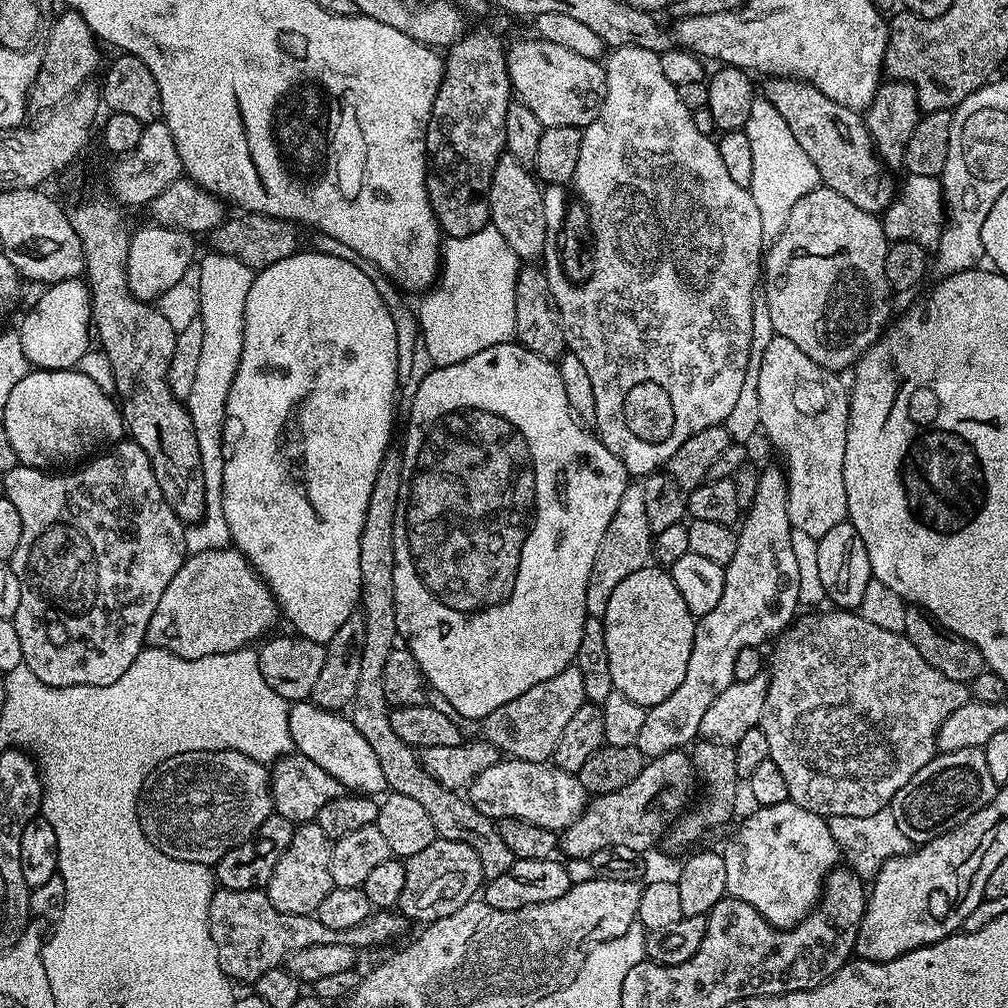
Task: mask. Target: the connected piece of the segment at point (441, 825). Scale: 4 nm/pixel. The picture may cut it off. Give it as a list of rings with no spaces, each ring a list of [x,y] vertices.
[[[390,446],[382,458],[382,466],[378,466],[378,478],[374,478],[374,490],[366,506],[366,522],[362,522],[362,538],[358,546],[359,607],[366,622],[366,643],[362,645],[362,667],[358,673],[358,690],[354,690],[350,705],[350,719],[358,734],[370,742],[370,750],[374,750],[374,755],[378,757],[385,785],[391,791],[406,794],[406,798],[415,798],[426,809],[426,814],[430,814],[430,822],[434,822],[439,839],[466,842],[466,846],[478,854],[478,862],[482,862],[485,881],[490,881],[498,878],[498,874],[506,874],[506,870],[510,870],[512,863],[517,860],[510,846],[506,846],[506,841],[502,839],[499,823],[482,814],[482,810],[474,810],[467,795],[430,778],[422,766],[417,749],[411,748],[402,742],[402,738],[398,738],[398,734],[394,734],[394,726],[390,726],[388,717],[390,705],[382,674],[386,674],[386,662],[398,644],[394,610],[394,518],[402,490],[403,465],[403,451],[399,447]]]

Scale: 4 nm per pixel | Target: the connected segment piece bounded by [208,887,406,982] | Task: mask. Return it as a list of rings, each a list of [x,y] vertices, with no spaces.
[[[217,887],[210,898],[210,910],[208,911],[208,929],[210,938],[214,938],[214,950],[218,950],[218,962],[220,969],[233,982],[248,980],[254,982],[266,974],[266,970],[279,968],[287,961],[292,953],[302,950],[306,946],[326,946],[327,944],[345,944],[357,950],[363,948],[376,948],[379,944],[388,944],[395,936],[404,932],[405,917],[396,910],[376,910],[366,918],[366,922],[360,922],[358,926],[350,926],[350,930],[329,930],[318,922],[315,914],[303,916],[302,914],[286,914],[270,902],[267,891],[255,888],[254,890],[230,890]]]

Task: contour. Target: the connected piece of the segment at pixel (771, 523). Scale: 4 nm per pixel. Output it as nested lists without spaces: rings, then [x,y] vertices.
[[[765,467],[758,478],[754,502],[750,502],[738,524],[738,550],[734,550],[734,558],[724,565],[722,599],[710,614],[697,619],[686,678],[666,702],[658,702],[648,709],[642,734],[638,734],[635,743],[644,757],[661,756],[691,745],[700,736],[702,718],[706,710],[710,710],[710,702],[734,680],[738,650],[760,648],[793,623],[792,615],[801,604],[797,559],[791,546],[792,532],[785,469]]]

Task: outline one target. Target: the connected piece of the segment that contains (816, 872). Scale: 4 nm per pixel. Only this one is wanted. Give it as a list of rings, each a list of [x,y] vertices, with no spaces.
[[[793,800],[778,802],[778,806],[756,806],[753,809],[753,812],[741,822],[740,829],[729,838],[728,845],[722,848],[722,855],[726,862],[727,895],[754,906],[754,910],[758,910],[758,914],[762,914],[762,918],[766,918],[766,922],[770,922],[775,928],[792,928],[802,918],[809,916],[821,899],[824,890],[824,880],[831,874],[833,868],[841,863],[840,848],[834,842],[834,834],[830,834],[830,826],[827,819],[814,814],[810,810],[802,810],[802,806],[798,806]]]

